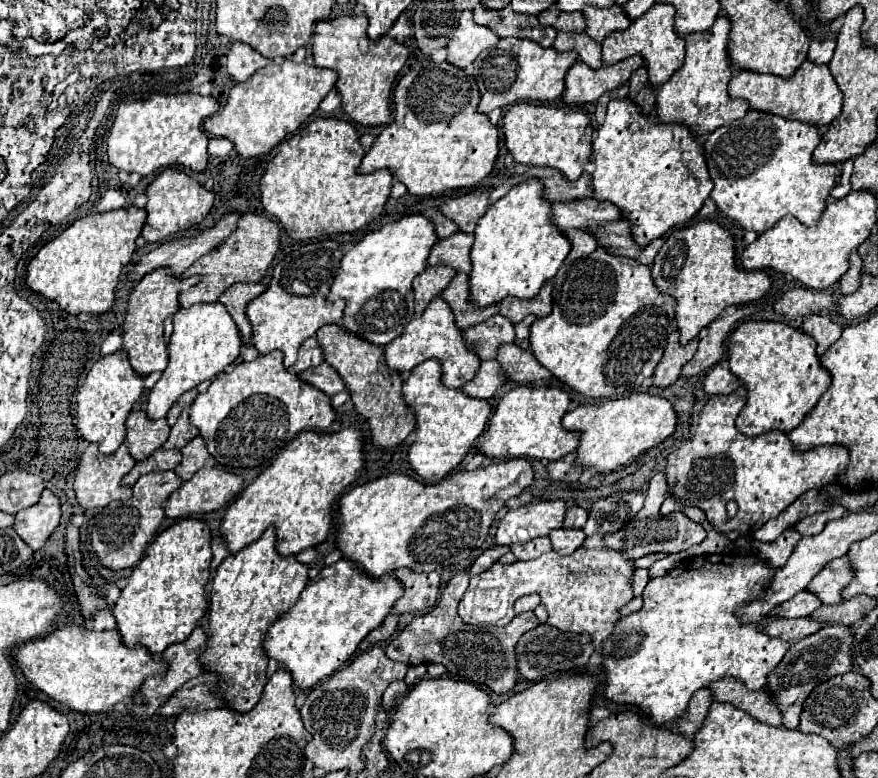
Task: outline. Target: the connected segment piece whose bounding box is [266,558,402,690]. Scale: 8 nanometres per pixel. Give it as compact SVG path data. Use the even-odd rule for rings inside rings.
M342 558L322 568L306 584L298 602L268 628L266 652L270 658L286 664L294 676L294 684L306 690L340 670L364 636L384 622L400 596L402 582L394 574L370 578L354 562Z

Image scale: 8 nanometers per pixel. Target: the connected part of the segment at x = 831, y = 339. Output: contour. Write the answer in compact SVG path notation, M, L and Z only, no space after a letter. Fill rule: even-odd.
M822 314L808 316L802 324L802 330L816 340L818 354L826 352L830 348L830 344L834 344L842 334L842 326L834 320L830 320L828 316L822 316Z

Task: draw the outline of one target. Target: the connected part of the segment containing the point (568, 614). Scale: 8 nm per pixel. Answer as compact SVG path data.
M590 536L572 556L560 556L552 550L528 562L496 562L486 572L472 576L470 586L458 604L458 614L466 624L506 626L514 618L514 602L520 596L536 592L542 598L542 606L548 610L550 626L556 626L562 632L588 634L594 650L600 652L606 638L610 638L610 630L614 630L622 618L620 608L634 598L630 586L632 574L634 566L624 554L610 548L606 550L602 536Z

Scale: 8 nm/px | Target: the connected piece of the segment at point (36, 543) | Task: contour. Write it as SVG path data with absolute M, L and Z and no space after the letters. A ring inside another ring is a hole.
M44 490L38 504L16 514L16 532L20 538L32 548L40 550L48 536L60 522L60 500L52 494L52 490Z

